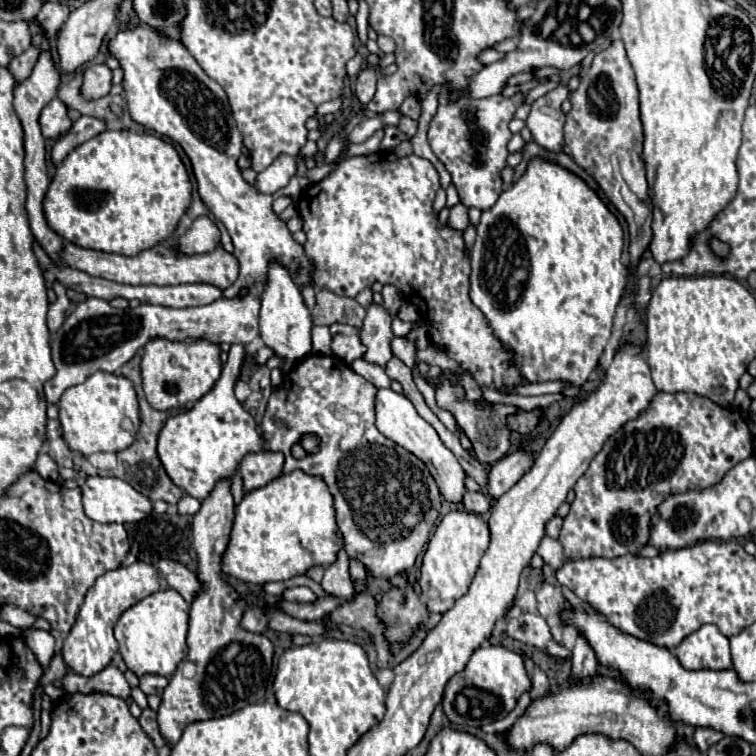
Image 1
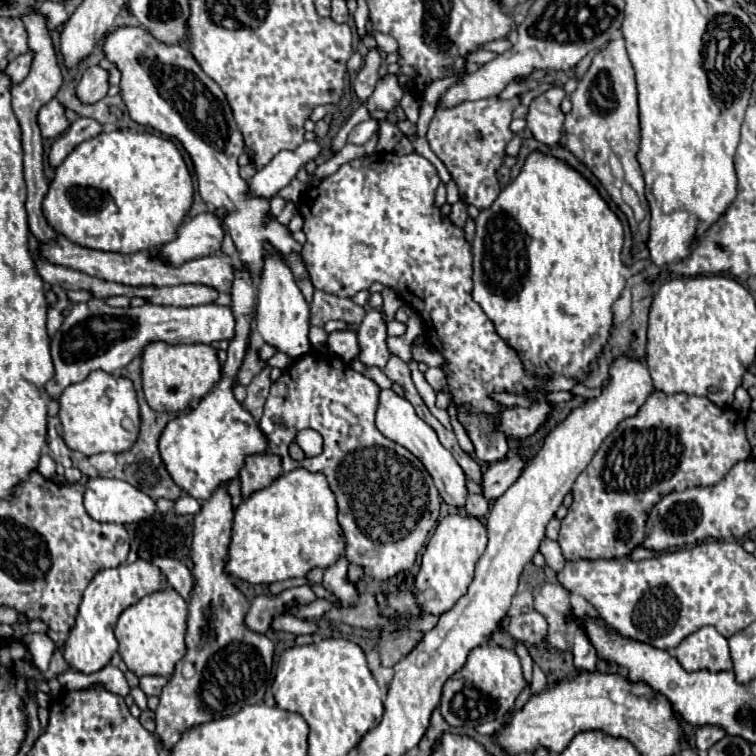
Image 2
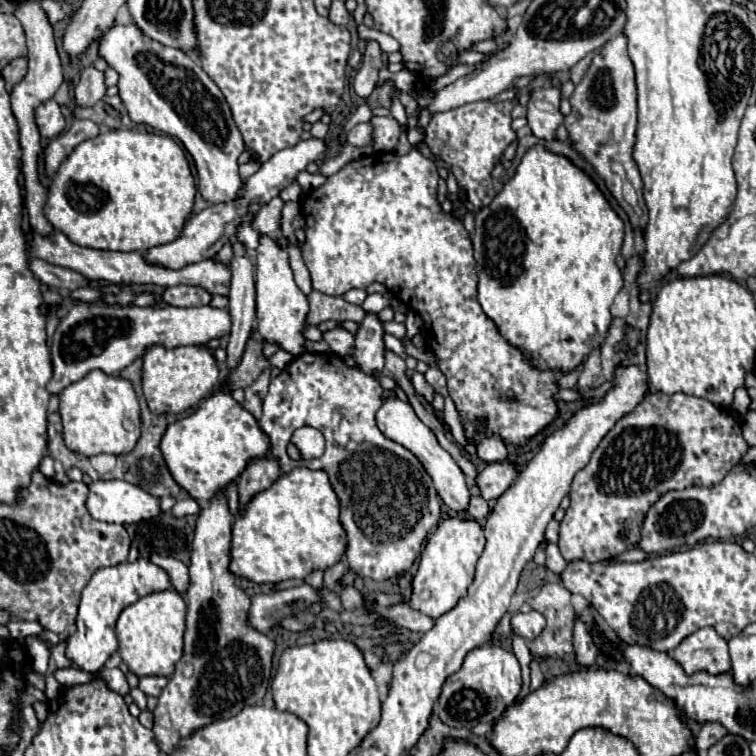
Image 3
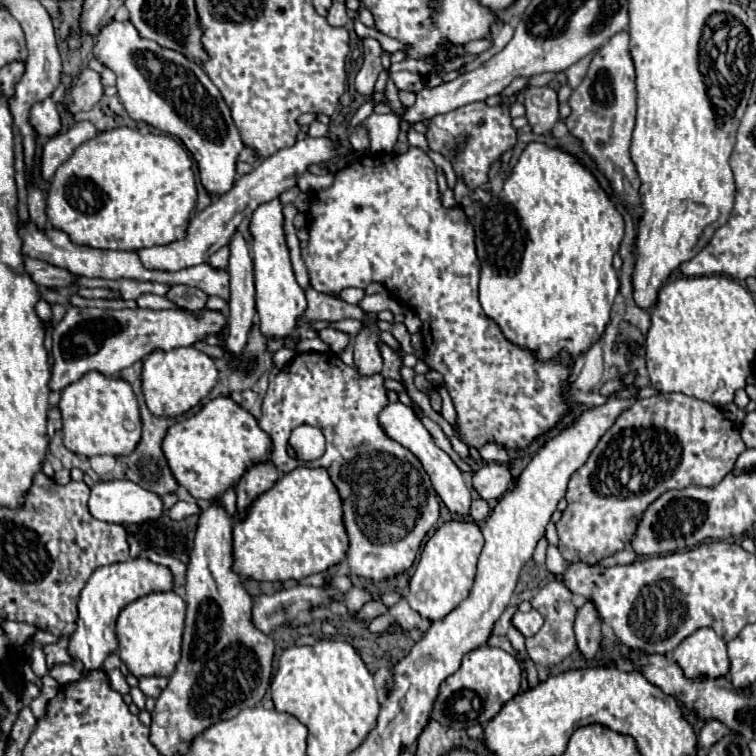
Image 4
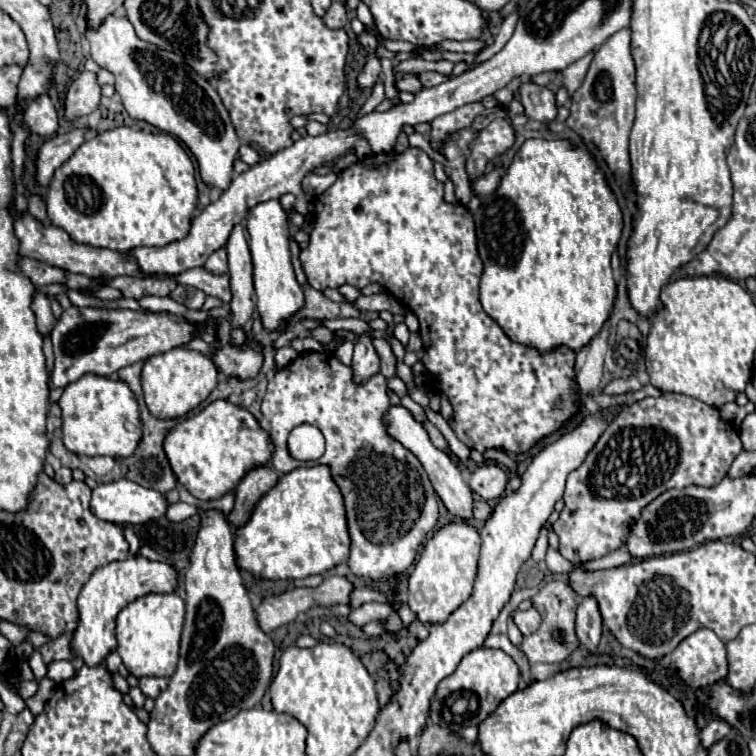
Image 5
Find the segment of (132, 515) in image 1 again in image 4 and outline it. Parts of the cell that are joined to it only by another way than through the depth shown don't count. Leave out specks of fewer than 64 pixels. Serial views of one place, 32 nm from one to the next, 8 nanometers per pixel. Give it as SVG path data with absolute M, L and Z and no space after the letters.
M128 480L94 484L88 506L94 518L112 524L140 524L164 514L164 504L158 494Z

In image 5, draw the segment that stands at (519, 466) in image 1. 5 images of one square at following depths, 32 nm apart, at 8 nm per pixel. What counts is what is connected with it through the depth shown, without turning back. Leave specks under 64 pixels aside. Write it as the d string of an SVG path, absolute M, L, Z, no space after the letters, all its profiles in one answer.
M488 462L480 468L476 468L472 474L470 474L470 490L480 494L484 500L490 500L490 498L500 498L506 490L506 484L508 484L508 474L494 462Z

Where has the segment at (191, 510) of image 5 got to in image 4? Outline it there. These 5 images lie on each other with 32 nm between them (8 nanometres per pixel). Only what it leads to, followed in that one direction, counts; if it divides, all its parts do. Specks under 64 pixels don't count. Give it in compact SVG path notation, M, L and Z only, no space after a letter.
M176 502L170 510L168 510L168 516L172 520L184 520L186 516L192 516L192 514L198 514L200 508L196 504L188 504L188 502Z

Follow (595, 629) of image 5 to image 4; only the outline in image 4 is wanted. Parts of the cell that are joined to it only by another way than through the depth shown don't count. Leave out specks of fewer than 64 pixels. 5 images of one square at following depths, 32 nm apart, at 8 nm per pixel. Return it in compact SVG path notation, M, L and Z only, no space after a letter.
M586 600L586 604L578 610L574 632L576 632L578 650L582 652L582 656L586 660L594 658L602 636L600 636L600 616L592 600Z

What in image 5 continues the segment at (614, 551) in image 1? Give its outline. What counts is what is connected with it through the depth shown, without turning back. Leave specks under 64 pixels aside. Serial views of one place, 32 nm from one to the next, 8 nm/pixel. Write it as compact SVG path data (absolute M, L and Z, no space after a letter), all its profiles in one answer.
M664 394L660 398L644 398L644 400L638 400L634 402L632 406L626 406L618 412L618 416L608 424L608 430L604 430L604 434L598 438L596 446L588 452L588 458L572 472L568 474L568 480L566 480L566 490L564 490L564 508L560 512L560 518L552 524L558 540L560 540L560 554L570 560L570 562L586 562L586 560L596 560L596 558L602 558L606 556L608 552L614 552L618 548L624 546L624 538L626 534L630 532L630 526L640 518L640 510L650 504L654 498L658 498L662 492L670 490L670 488L686 488L686 486L692 486L692 484L698 484L698 486L716 486L728 472L730 464L734 462L734 458L742 452L742 442L738 438L738 432L730 428L728 422L724 422L718 414L718 410L714 406L708 406L692 396L686 396L686 394Z

